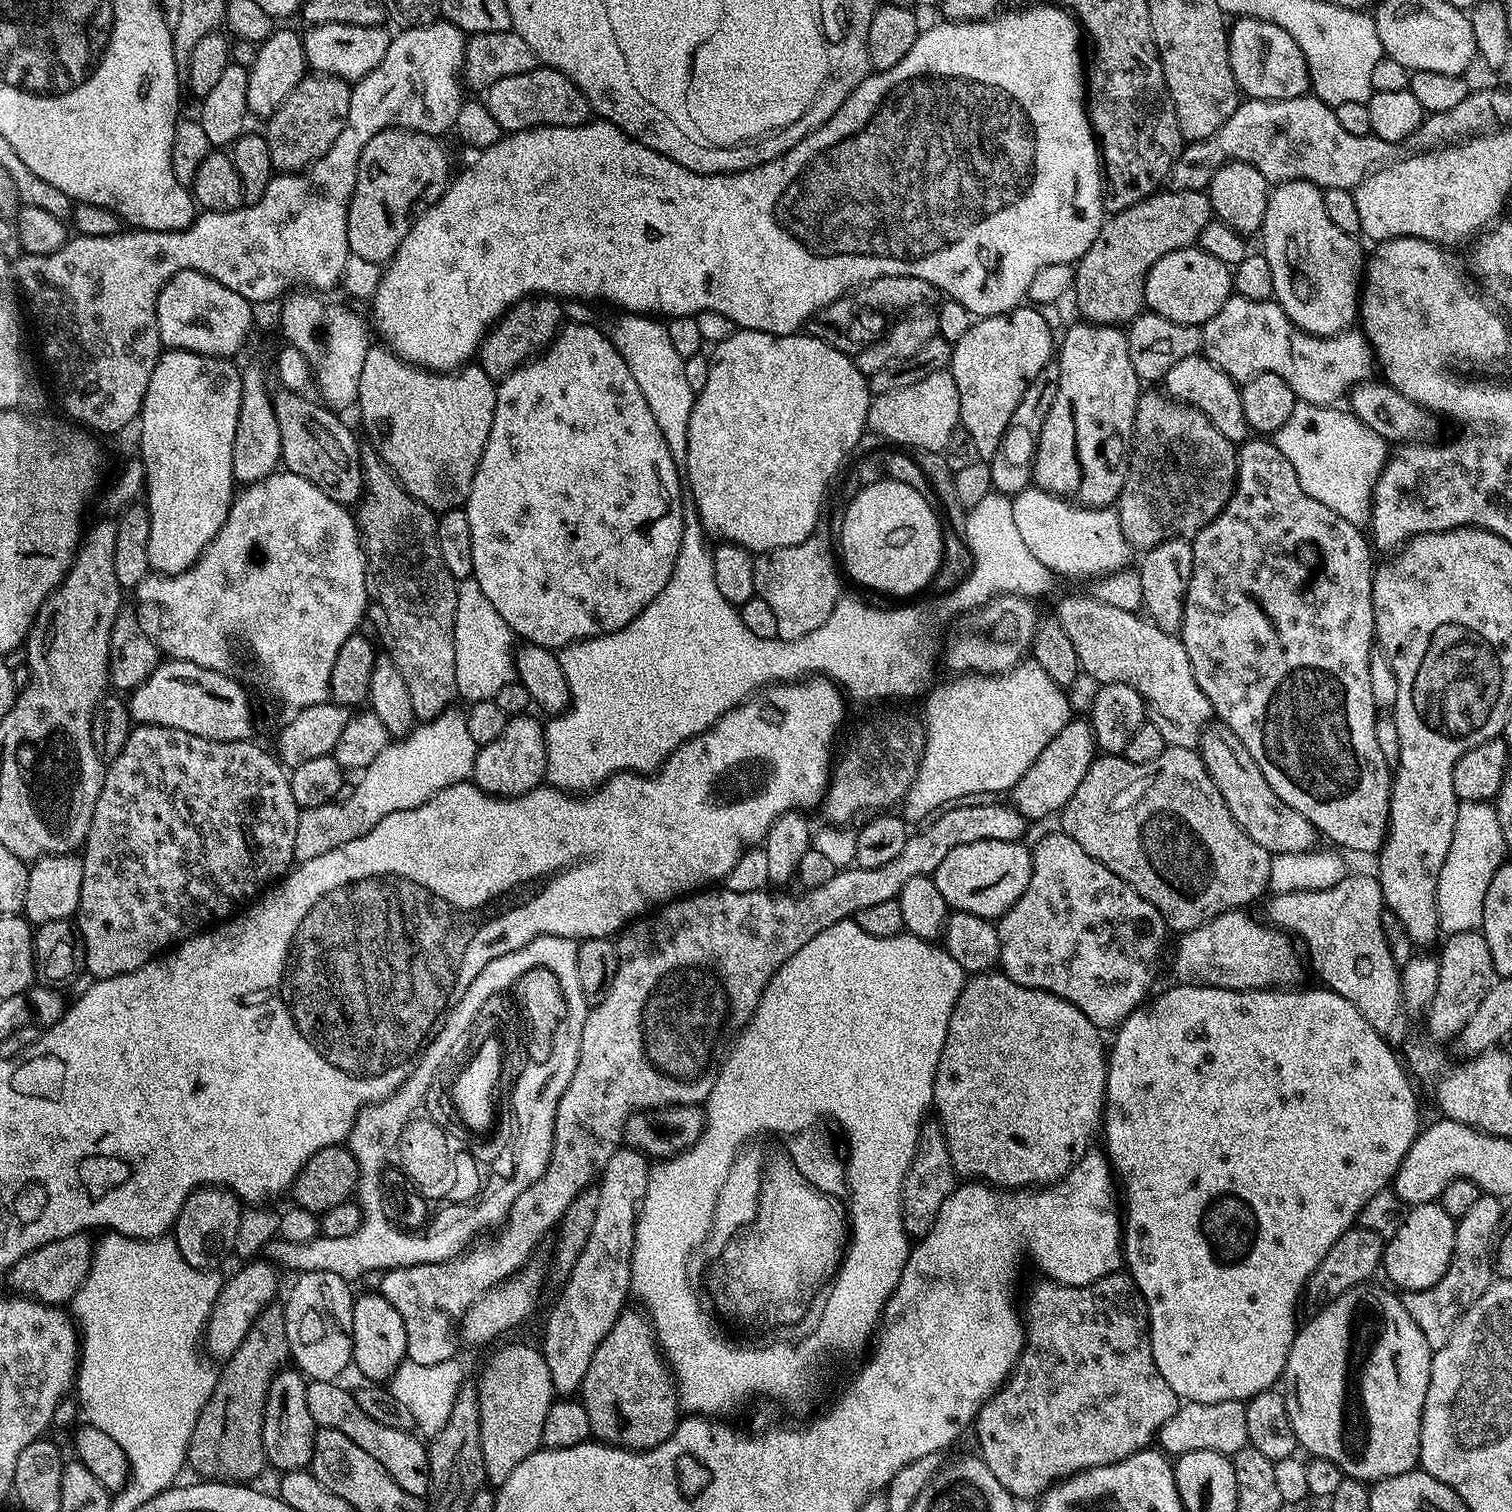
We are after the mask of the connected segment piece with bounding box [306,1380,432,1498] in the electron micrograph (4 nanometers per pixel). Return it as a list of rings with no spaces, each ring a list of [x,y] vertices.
[[[308,1380],[306,1390],[306,1406],[310,1406],[310,1418],[314,1418],[317,1428],[329,1428],[338,1430],[350,1438],[357,1446],[362,1446],[366,1454],[372,1455],[406,1490],[406,1494],[414,1494],[421,1498],[427,1497],[432,1490],[432,1479],[430,1478],[430,1462],[428,1461],[428,1449],[425,1441],[419,1435],[411,1436],[408,1432],[403,1432],[400,1428],[395,1428],[392,1424],[383,1424],[376,1416],[371,1416],[340,1382],[331,1380]]]

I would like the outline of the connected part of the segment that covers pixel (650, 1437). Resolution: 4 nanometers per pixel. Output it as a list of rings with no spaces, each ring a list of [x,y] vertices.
[[[625,1310],[594,1350],[590,1370],[580,1384],[579,1399],[590,1414],[592,1436],[601,1444],[644,1452],[666,1442],[682,1419],[676,1378],[656,1343],[652,1321],[643,1311]]]

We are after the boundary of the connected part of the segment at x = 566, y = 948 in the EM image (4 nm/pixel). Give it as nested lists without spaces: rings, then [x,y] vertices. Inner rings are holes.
[[[540,936],[537,940],[531,940],[529,944],[514,950],[510,954],[502,954],[502,958],[491,960],[482,970],[482,974],[478,974],[478,978],[474,978],[474,982],[470,982],[466,994],[462,994],[460,999],[451,1005],[450,1011],[443,1017],[442,1027],[427,1041],[418,1063],[413,1067],[412,1073],[408,1076],[407,1082],[403,1084],[400,1091],[394,1093],[387,1100],[378,1100],[374,1104],[368,1104],[356,1116],[356,1124],[352,1128],[352,1133],[348,1136],[346,1146],[354,1154],[354,1158],[358,1159],[360,1152],[362,1152],[362,1140],[368,1134],[374,1134],[376,1130],[380,1130],[380,1154],[388,1154],[388,1156],[384,1156],[384,1164],[380,1164],[380,1180],[376,1180],[376,1184],[380,1184],[380,1196],[384,1196],[384,1216],[388,1216],[388,1224],[392,1224],[392,1228],[396,1228],[396,1232],[400,1232],[400,1236],[428,1234],[428,1232],[438,1230],[438,1226],[442,1226],[442,1222],[440,1222],[442,1214],[450,1208],[464,1206],[464,1204],[484,1204],[484,1202],[488,1204],[489,1201],[494,1203],[500,1200],[497,1194],[454,1198],[454,1186],[458,1184],[458,1180],[440,1180],[440,1182],[434,1182],[434,1184],[424,1184],[424,1182],[416,1180],[404,1164],[400,1136],[396,1136],[396,1140],[392,1136],[392,1132],[396,1130],[392,1126],[396,1124],[396,1120],[402,1114],[400,1112],[401,1101],[405,1097],[410,1098],[424,1092],[428,1080],[432,1080],[430,1072],[436,1070],[436,1064],[440,1064],[440,1060],[444,1060],[444,1056],[448,1056],[448,1052],[457,1052],[459,1040],[466,1038],[468,1025],[478,1021],[477,1008],[480,1008],[480,1004],[483,1004],[492,992],[504,988],[504,984],[508,984],[508,980],[512,980],[512,976],[520,976],[520,972],[531,968],[532,965],[545,964],[548,968],[552,968],[553,972],[556,972],[559,976],[561,984],[564,984],[565,992],[568,993],[569,1020],[571,1020],[568,1036],[570,1038],[564,1041],[561,1046],[560,1056],[556,1060],[556,1064],[559,1072],[568,1072],[573,1075],[574,1066],[578,1062],[582,1026],[586,1022],[590,1007],[586,998],[582,998],[582,985],[578,982],[578,950],[576,945],[577,941],[567,940],[561,936]],[[440,1186],[448,1186],[448,1188],[438,1192],[438,1194],[428,1194],[424,1190],[424,1188],[440,1188]]]

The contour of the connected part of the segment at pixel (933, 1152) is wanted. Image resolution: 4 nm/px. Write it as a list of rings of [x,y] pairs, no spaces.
[[[935,1118],[925,1119],[920,1127],[918,1146],[914,1150],[914,1158],[900,1184],[900,1213],[904,1233],[910,1238],[919,1238],[931,1230],[938,1214],[942,1210],[942,1202],[950,1198],[953,1188],[957,1187],[958,1177],[950,1162],[950,1150],[946,1146],[944,1131],[940,1121]]]

